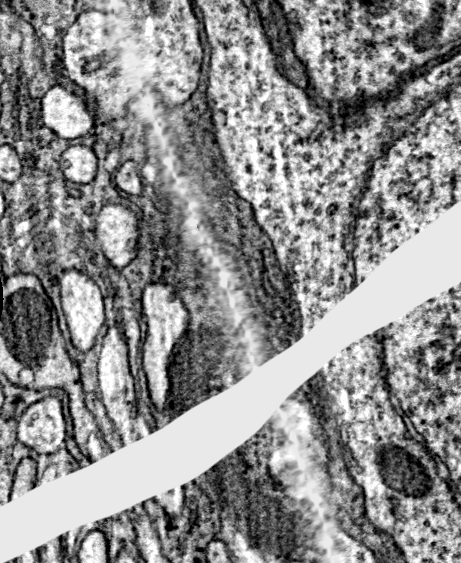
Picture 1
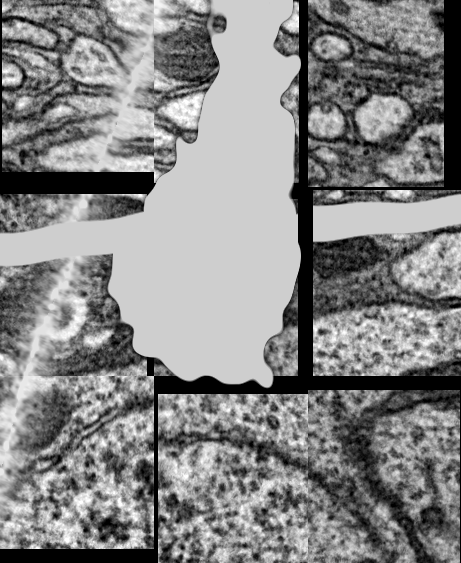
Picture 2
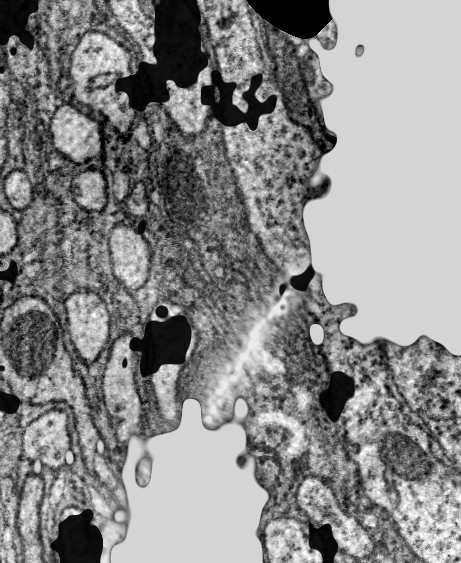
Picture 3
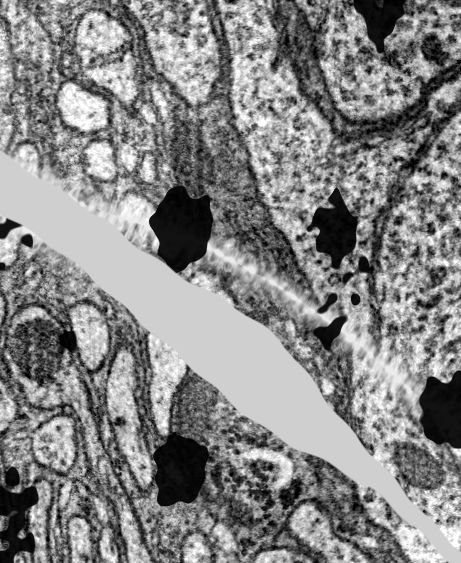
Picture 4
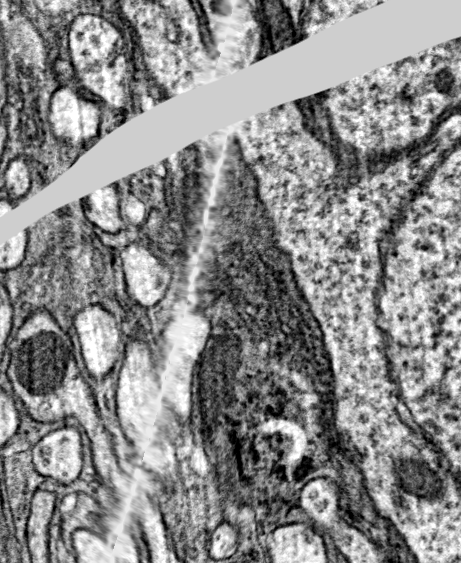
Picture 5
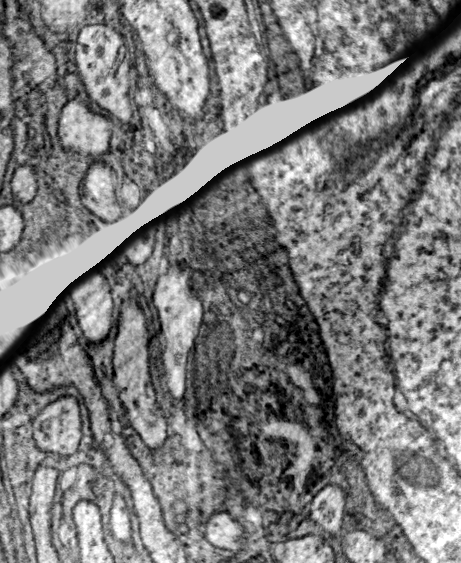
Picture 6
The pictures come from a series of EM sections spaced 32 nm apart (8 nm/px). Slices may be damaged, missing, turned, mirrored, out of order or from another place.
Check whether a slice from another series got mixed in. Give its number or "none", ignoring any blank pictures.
none

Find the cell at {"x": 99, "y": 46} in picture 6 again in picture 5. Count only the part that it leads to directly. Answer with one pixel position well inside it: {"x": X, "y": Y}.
{"x": 101, "y": 67}

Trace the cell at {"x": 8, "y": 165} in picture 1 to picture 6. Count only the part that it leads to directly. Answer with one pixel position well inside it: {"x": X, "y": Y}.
{"x": 25, "y": 186}

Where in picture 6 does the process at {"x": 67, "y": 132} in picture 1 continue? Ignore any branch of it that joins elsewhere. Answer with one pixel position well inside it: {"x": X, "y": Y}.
{"x": 79, "y": 127}

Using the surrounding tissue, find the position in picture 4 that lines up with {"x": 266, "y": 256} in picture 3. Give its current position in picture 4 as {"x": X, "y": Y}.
{"x": 274, "y": 227}

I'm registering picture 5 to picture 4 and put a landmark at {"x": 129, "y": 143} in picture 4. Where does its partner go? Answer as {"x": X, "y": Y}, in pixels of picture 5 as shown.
{"x": 135, "y": 196}

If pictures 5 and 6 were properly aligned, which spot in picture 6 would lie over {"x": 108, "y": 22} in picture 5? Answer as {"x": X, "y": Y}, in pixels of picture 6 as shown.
{"x": 111, "y": 30}

